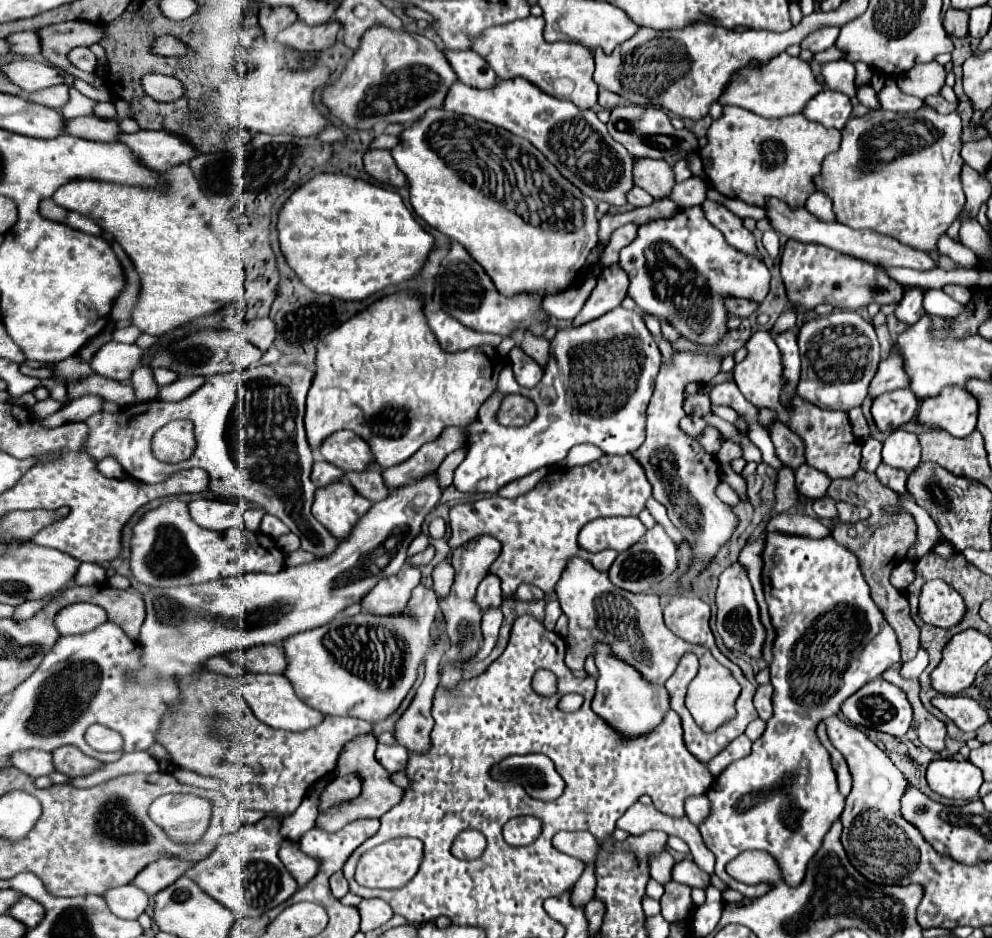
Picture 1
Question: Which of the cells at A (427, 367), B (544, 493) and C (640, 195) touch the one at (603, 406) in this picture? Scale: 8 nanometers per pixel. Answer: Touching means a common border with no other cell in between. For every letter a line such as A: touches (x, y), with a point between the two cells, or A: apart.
A: touches (498, 377)
B: touches (617, 454)
C: apart

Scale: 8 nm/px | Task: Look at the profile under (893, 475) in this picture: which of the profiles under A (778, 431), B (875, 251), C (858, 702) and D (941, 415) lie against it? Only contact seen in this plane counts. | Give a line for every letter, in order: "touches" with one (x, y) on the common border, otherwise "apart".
A: apart
B: apart
C: apart
D: apart

